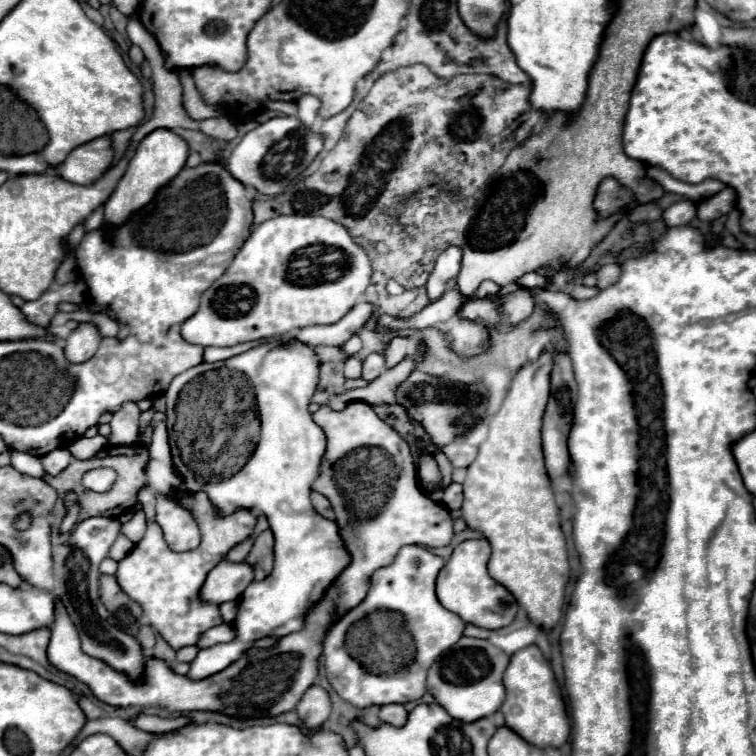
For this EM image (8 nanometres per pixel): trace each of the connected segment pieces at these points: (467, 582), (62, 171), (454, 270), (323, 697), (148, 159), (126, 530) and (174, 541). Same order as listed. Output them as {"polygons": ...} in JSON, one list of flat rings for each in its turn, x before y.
{"polygons":[[[470,539,460,543,438,575,436,595,446,609,460,615,466,623,484,629,500,629,512,623,518,611,518,603,506,587,502,587,488,575,486,569,488,559,490,559,490,543,486,539]],[[98,137,94,141,88,141,86,145,78,145,78,149,72,149,70,157,66,157,66,161,62,161,62,165,54,169,54,173,70,183,90,185,106,173,110,161,110,139]],[[450,245,446,251,442,251,442,255,436,261,436,267,428,279,428,297,430,301,436,301,442,293,446,293,446,283,450,279,454,279,460,271,460,259,462,259,462,251,456,245]],[[312,685,312,687,302,695,302,701,300,701,298,707,296,707,300,719,302,719,302,721,306,723,306,727,310,727,310,729,320,727,320,725,328,719,330,709,332,709,330,697,328,697,328,693,326,693,320,685]],[[154,129,152,133,148,133,138,143,136,153,130,159,126,173,122,175,114,193,110,195,110,199,104,205,106,223,110,227,124,223,130,217,130,213,144,207,162,185,166,185,170,179,174,179,182,171,182,167,186,165,186,159,188,159,188,143,180,135,176,135,170,129]],[[136,511,136,515,134,515,128,523,122,525,122,533,124,533,130,541,138,543,138,541,144,537,144,531,146,531,146,528,147,519,144,517,144,511]],[[158,499,158,515,166,543,174,551,192,551,200,543,200,529,192,515,170,499]]]}

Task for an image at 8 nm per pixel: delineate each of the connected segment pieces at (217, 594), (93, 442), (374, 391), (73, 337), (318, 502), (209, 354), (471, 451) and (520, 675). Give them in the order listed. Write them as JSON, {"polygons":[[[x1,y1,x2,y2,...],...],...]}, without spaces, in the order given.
{"polygons":[[[224,559,208,573,208,579,200,591,200,599,216,605,222,605,226,601,236,601,252,579,254,579,254,569,250,569,246,561,234,563]],[[96,435,92,439,86,439,86,437,80,437,76,439,72,445,70,445,70,451,76,459,90,459,94,457,102,447,108,445,108,439,102,437,102,435]],[[418,345,418,349,414,351,414,355,406,357,402,363,398,363,396,367,384,371,380,377,376,377,372,383,368,383,364,389,350,389,338,395,332,395,328,405,334,411,342,411,348,403,352,401,364,401,371,406,382,404,396,404,395,392,396,387,414,371,416,363,422,361,424,355,424,345]],[[80,323,78,329,74,329,64,341,66,359,74,361,74,363,88,361,96,353,100,339,102,339,102,335,98,333,98,329,94,325]],[[312,491,312,505,314,505,314,509,316,509,322,517,326,517,326,519,334,519,334,511,332,511,330,503,326,501,326,497,322,497,322,495,316,493,316,491]],[[250,341,250,343,240,343,240,345,234,345,234,347,206,347,204,351,204,361,208,363,214,363,214,361,224,361,224,359,230,359,238,353,244,353,248,351,250,347,258,345,260,341]],[[452,441,450,445,444,445,440,447,440,451,448,457,448,461,454,465,454,467,468,467,474,459,476,459,476,453,478,453,478,447,466,443,466,441]],[[536,645,524,647,510,657,510,665,504,673,506,701,502,703,500,711,504,713,506,727,518,733,530,745,560,749,570,735,566,706,564,701,556,695,554,685,556,685,554,671]]]}

